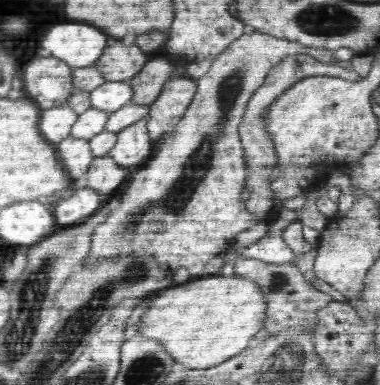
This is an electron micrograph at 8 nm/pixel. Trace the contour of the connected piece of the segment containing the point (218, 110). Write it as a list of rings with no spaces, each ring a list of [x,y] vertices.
[[[247,30],[228,49],[224,49],[210,65],[210,70],[197,81],[197,90],[190,106],[183,117],[176,123],[174,130],[165,134],[155,146],[154,152],[136,173],[131,173],[128,181],[120,190],[118,204],[103,222],[98,223],[93,230],[92,248],[86,258],[86,266],[94,266],[98,260],[122,258],[132,252],[147,252],[154,256],[160,269],[174,272],[184,266],[190,274],[191,280],[204,273],[204,266],[214,256],[224,253],[233,247],[233,242],[214,242],[214,240],[235,240],[240,233],[244,233],[260,221],[275,219],[277,212],[269,214],[268,218],[259,220],[256,214],[248,210],[244,202],[240,202],[240,192],[247,186],[247,177],[251,170],[247,168],[247,155],[244,145],[240,142],[239,128],[252,93],[263,83],[268,71],[284,57],[292,54],[306,53],[323,63],[338,63],[352,69],[351,62],[336,60],[329,49],[308,48],[296,42],[289,42],[282,38],[275,38],[256,30]]]

